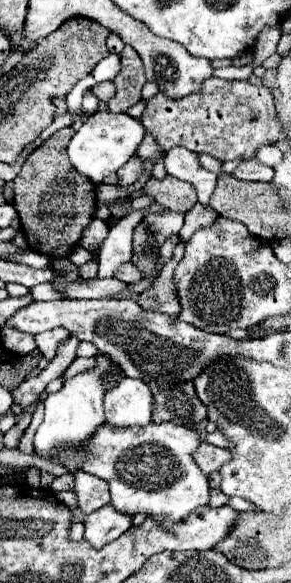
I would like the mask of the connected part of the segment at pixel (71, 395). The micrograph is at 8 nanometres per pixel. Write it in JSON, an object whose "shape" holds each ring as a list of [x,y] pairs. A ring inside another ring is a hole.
{"shape":[[[97,354],[97,368],[77,374],[75,378],[67,380],[63,388],[55,394],[49,394],[45,400],[45,420],[37,428],[35,434],[35,450],[49,456],[55,464],[63,466],[67,472],[77,472],[83,462],[89,460],[89,448],[87,444],[93,440],[93,434],[101,428],[105,422],[103,414],[103,378],[107,372],[113,372],[113,362],[107,354]],[[67,452],[71,452],[71,458],[67,458]]]}

